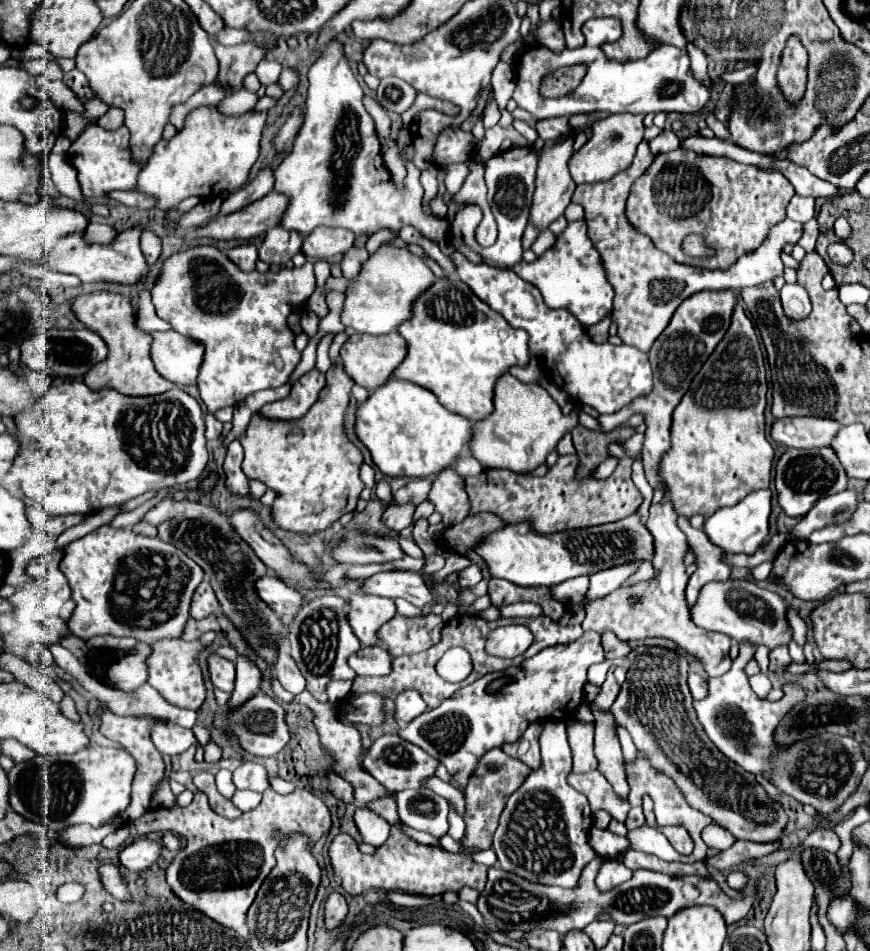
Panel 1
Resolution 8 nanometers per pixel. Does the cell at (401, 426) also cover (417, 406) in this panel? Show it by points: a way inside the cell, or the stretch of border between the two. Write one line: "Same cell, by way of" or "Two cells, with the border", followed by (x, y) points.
Same cell, by way of (411, 420)

